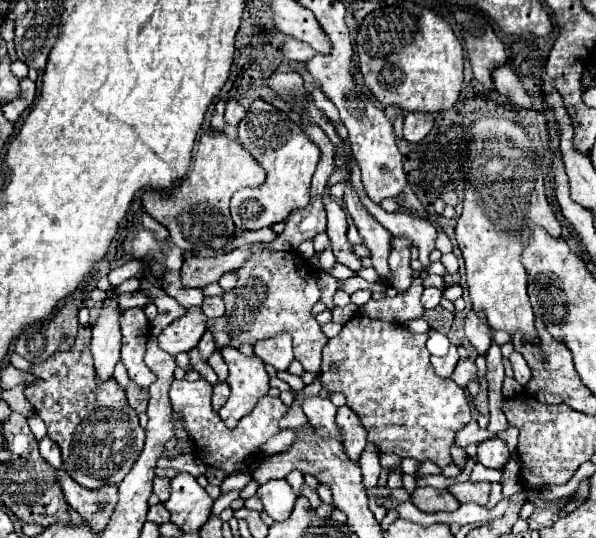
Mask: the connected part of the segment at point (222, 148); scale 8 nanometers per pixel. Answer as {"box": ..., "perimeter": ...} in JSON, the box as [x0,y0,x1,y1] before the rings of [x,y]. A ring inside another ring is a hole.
{"box":[142,130,264,250],"perimeter":[[[210,130],[200,136],[196,158],[180,186],[168,192],[146,192],[142,196],[142,206],[152,218],[168,228],[172,242],[182,250],[224,248],[236,236],[228,210],[232,194],[244,186],[256,188],[264,178],[264,168],[246,148],[242,148],[242,144],[238,144],[238,138],[228,138],[224,132]]]}

